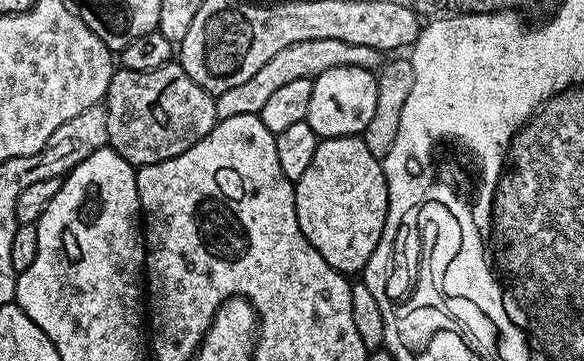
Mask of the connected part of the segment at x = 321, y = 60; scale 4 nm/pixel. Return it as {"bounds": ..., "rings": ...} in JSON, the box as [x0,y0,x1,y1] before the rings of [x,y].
{"bounds":[214,40,380,119],"rings":[[[300,40],[298,44],[289,44],[289,48],[281,48],[258,72],[242,84],[229,88],[225,92],[214,95],[216,119],[229,116],[249,116],[258,114],[265,108],[266,102],[273,97],[273,92],[293,80],[315,79],[321,72],[329,72],[329,68],[365,68],[375,70],[380,65],[380,51],[369,48],[365,44],[345,44],[345,40]]]}

